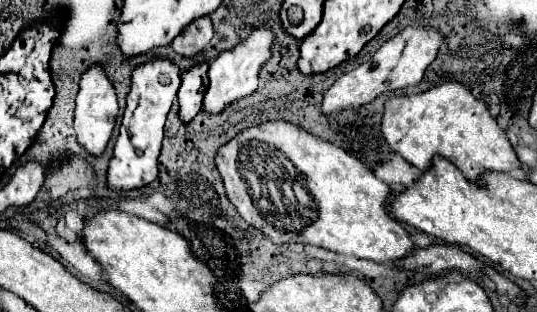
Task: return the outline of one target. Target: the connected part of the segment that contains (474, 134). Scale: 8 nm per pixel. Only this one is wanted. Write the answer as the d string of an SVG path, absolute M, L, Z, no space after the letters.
M443 82L411 98L389 98L383 114L383 136L387 144L419 170L429 170L435 156L451 160L473 184L479 184L485 172L511 172L521 162L483 100L477 100L469 88L459 82Z

